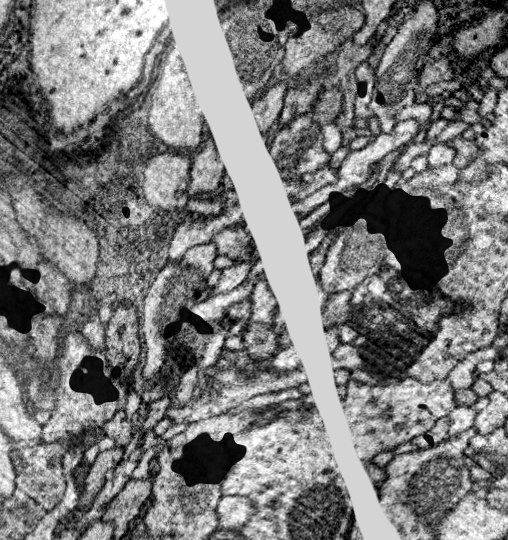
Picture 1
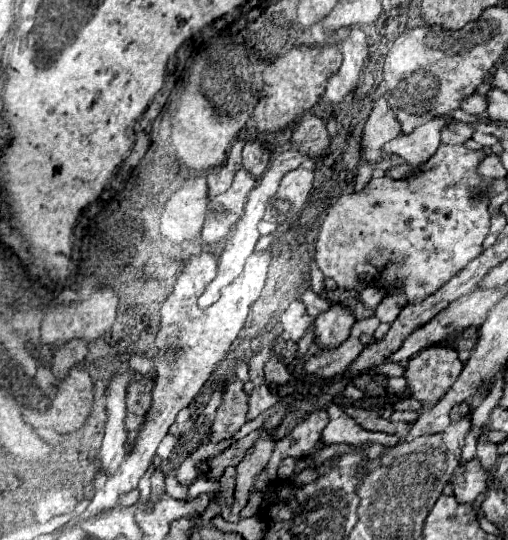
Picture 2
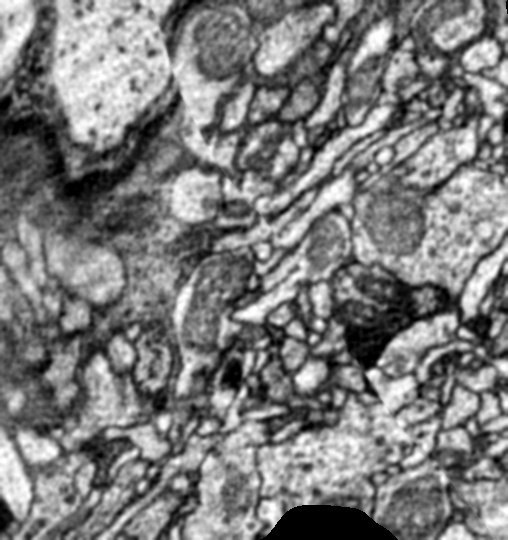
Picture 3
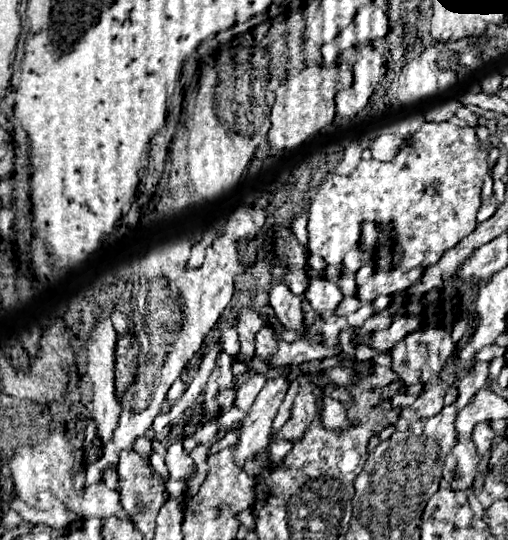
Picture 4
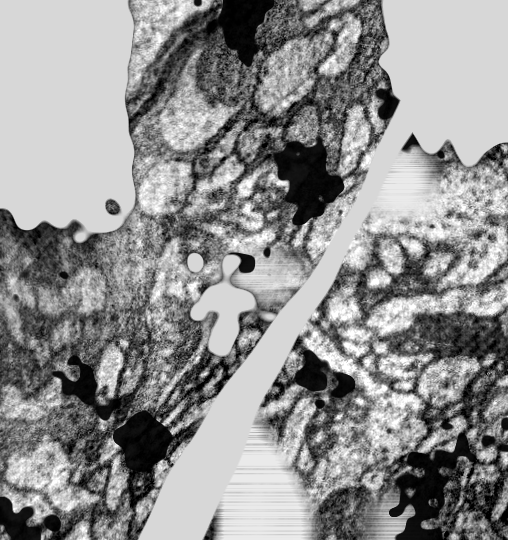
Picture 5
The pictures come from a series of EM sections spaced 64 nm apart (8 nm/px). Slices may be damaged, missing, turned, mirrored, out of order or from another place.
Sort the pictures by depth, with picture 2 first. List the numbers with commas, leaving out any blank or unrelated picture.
2, 4, 5, 3, 1

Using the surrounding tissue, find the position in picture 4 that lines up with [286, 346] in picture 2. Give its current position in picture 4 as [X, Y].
[275, 323]

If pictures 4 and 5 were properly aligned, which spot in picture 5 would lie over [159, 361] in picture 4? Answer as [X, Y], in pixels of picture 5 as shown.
[159, 381]

